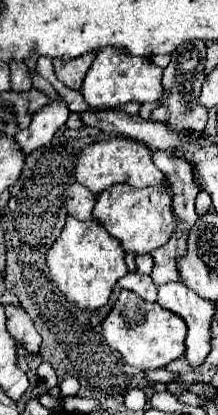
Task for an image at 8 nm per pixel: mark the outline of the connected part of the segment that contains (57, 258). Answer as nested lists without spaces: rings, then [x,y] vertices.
[[[67,215],[67,223],[59,239],[51,245],[47,253],[47,265],[53,281],[67,295],[69,301],[77,303],[81,309],[99,309],[107,303],[115,283],[127,275],[125,251],[97,219],[77,221],[73,215]]]

